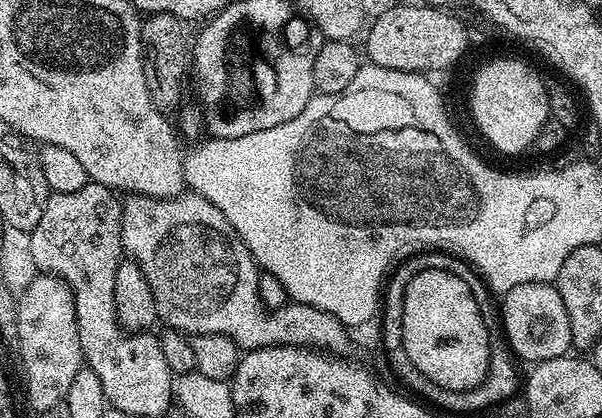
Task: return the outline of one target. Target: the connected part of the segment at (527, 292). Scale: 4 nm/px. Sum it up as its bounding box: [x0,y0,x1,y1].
[500,282,571,361]

